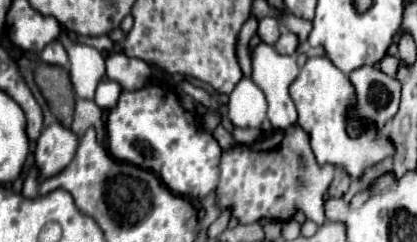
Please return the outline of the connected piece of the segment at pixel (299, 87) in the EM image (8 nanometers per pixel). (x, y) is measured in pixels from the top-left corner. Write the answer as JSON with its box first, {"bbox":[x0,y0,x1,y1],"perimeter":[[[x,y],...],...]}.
{"bbox":[289,56,395,180],"perimeter":[[[327,56],[309,58],[307,64],[301,68],[301,74],[289,88],[291,98],[297,106],[299,120],[297,124],[309,134],[309,144],[315,154],[317,164],[321,166],[337,166],[347,172],[353,180],[363,176],[365,168],[381,164],[385,158],[395,156],[395,144],[391,138],[383,136],[377,124],[369,120],[359,136],[349,136],[349,108],[357,104],[357,94],[353,92],[353,84],[349,82],[347,74],[343,74]]]}

